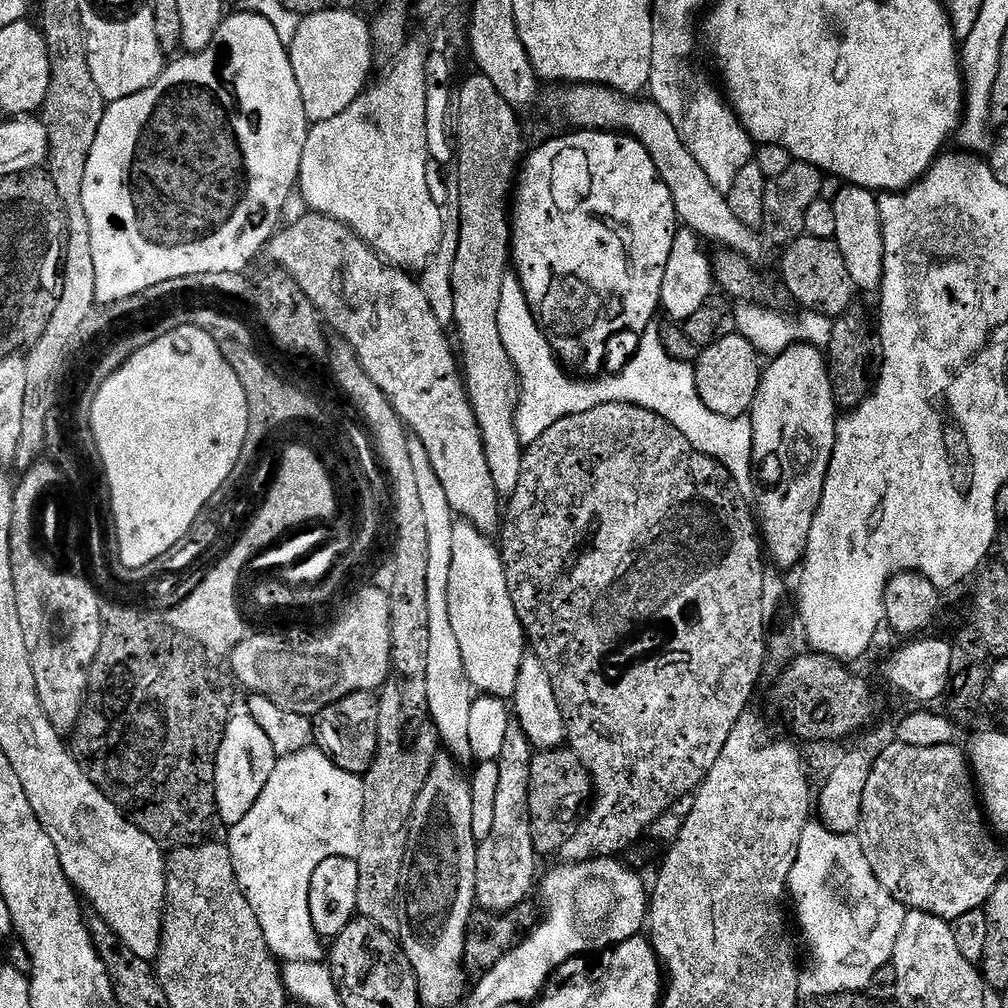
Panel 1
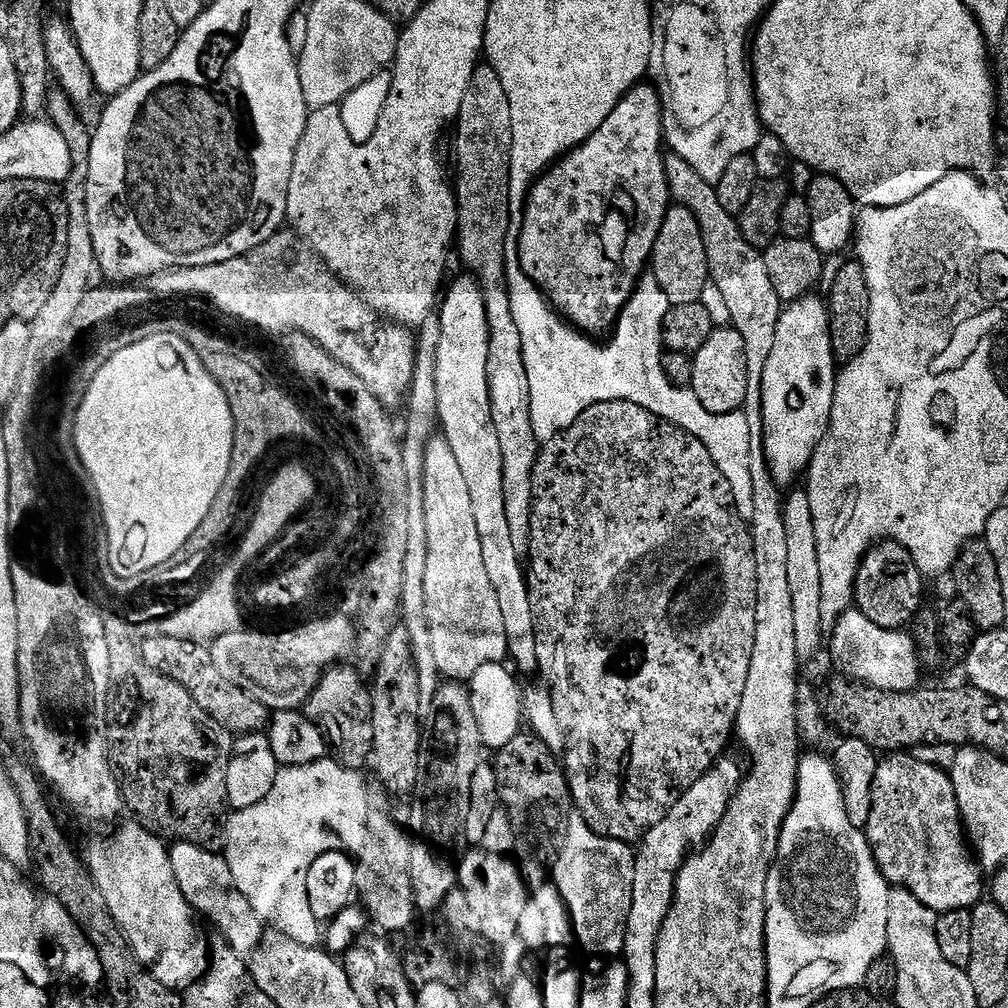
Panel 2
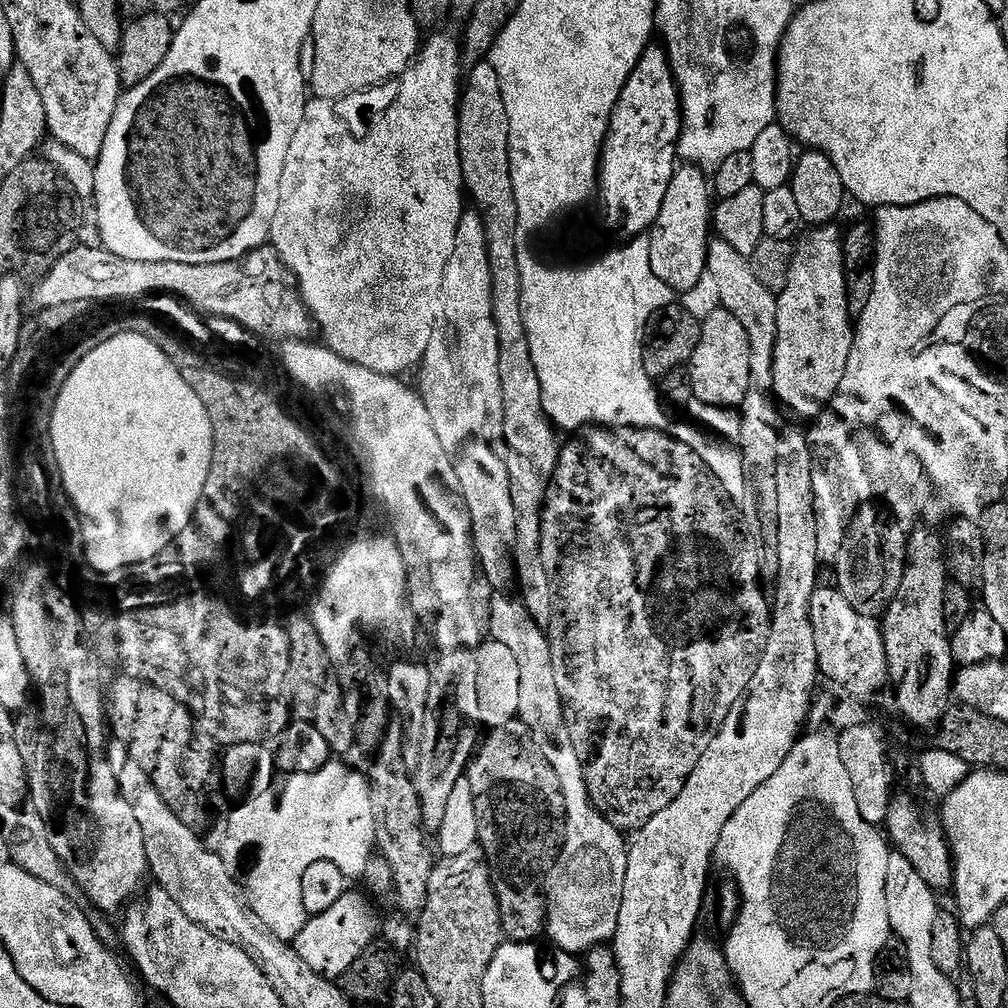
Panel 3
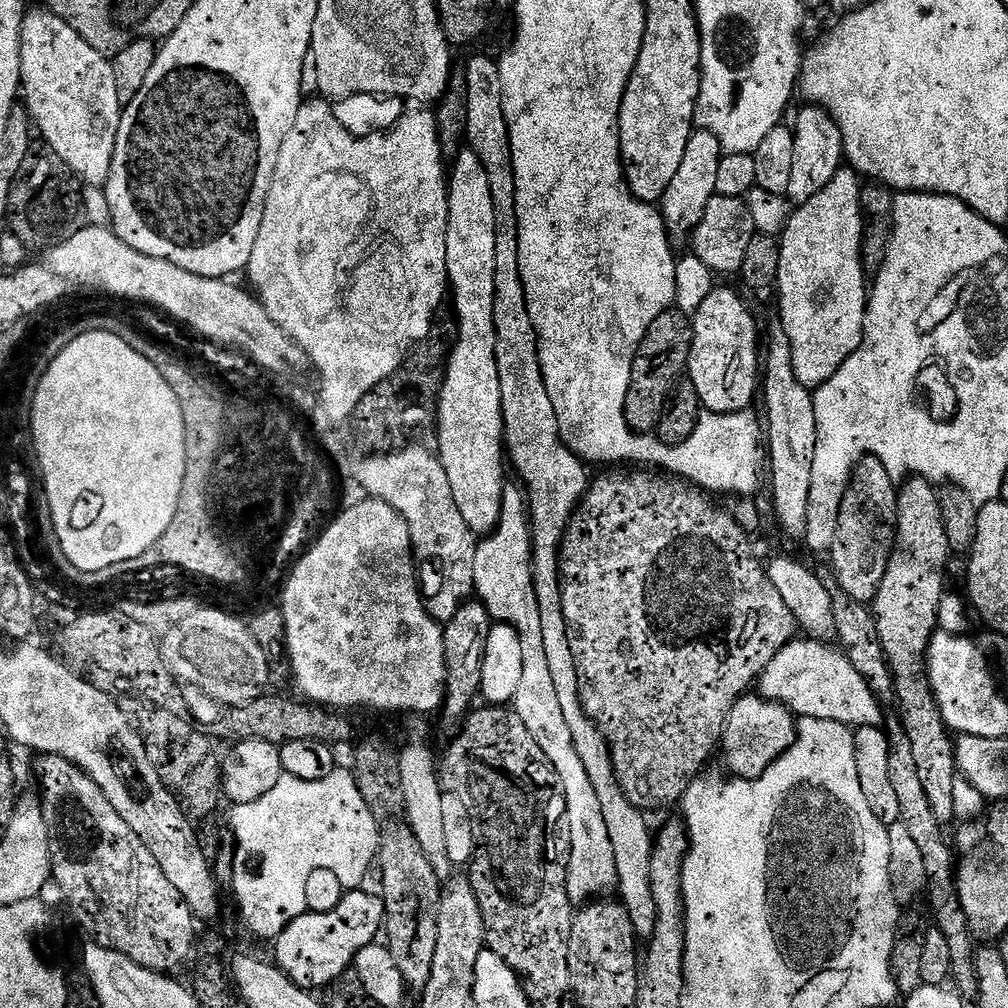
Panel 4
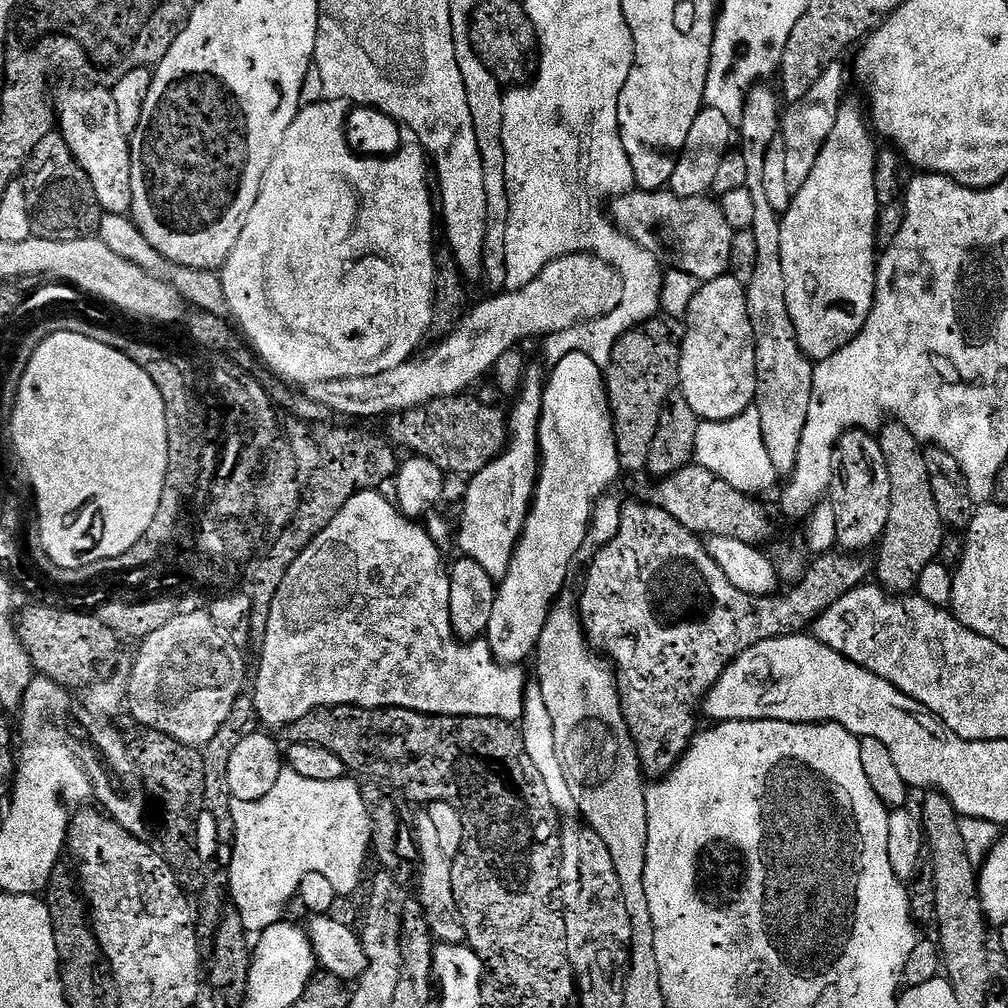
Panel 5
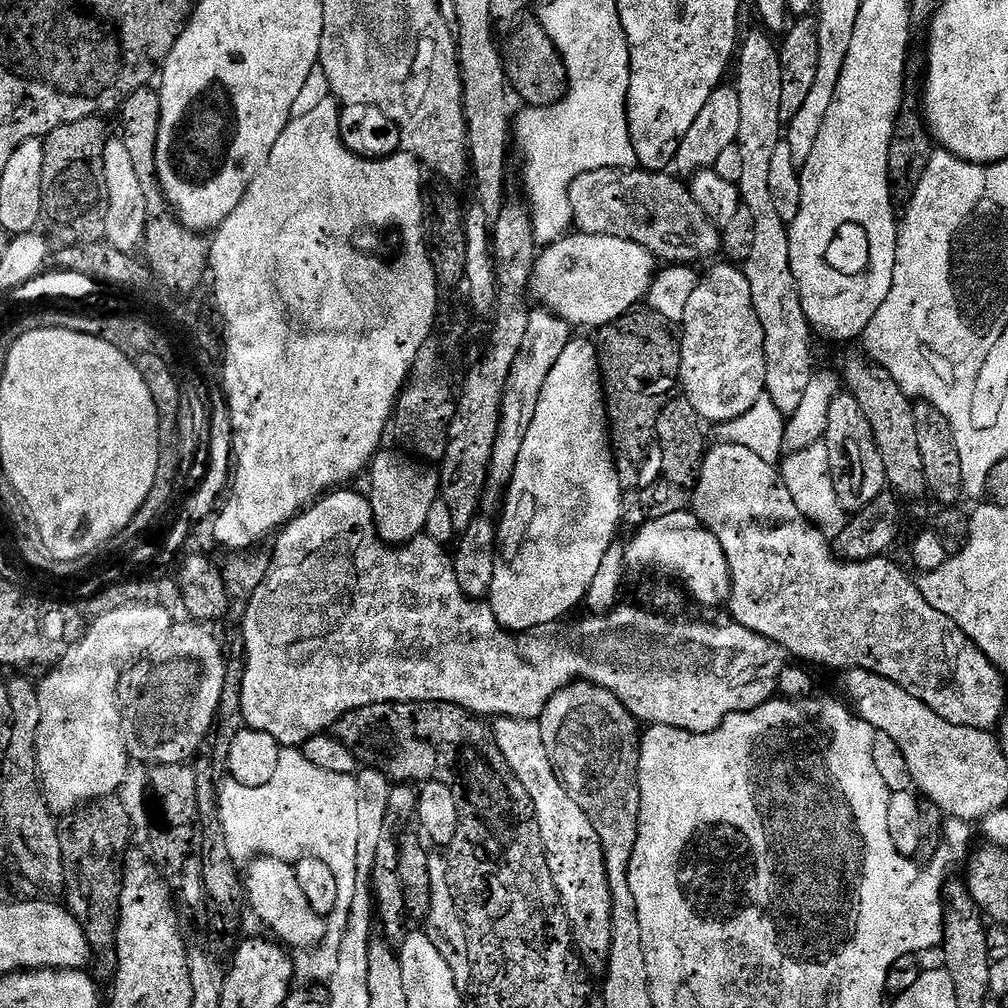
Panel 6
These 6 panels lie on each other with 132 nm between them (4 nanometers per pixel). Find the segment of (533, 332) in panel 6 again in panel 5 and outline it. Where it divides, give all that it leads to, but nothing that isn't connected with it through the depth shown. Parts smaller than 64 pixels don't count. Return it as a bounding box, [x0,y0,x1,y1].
[458,363,546,582]

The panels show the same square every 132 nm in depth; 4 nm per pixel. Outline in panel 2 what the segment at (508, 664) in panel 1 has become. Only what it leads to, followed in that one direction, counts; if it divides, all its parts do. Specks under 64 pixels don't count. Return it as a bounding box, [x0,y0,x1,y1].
[424,438,508,682]

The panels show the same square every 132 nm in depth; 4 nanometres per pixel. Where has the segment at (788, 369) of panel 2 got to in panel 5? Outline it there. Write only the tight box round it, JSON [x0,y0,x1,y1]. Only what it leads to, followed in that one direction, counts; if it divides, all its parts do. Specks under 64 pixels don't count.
[780,102,878,362]

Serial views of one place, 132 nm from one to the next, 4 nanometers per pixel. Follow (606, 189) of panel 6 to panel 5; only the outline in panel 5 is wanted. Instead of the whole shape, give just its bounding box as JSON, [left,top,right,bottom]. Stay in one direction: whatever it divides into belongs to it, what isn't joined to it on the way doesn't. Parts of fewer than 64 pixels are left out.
[610,190,736,282]

